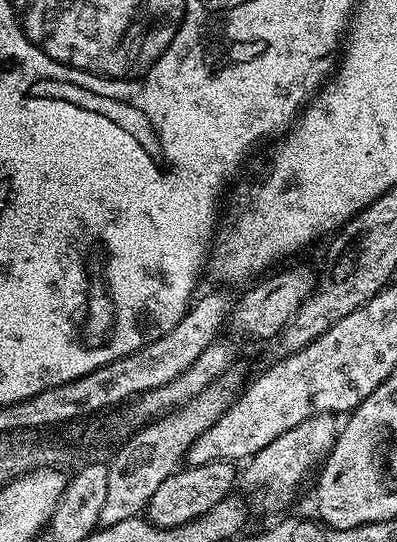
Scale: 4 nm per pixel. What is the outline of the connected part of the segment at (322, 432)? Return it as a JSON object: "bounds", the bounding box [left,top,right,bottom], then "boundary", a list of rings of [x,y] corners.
{"bounds":[239,414,338,509],"boundary":[[[312,414],[302,423],[298,423],[298,427],[290,427],[290,431],[278,435],[278,439],[274,439],[274,443],[262,447],[262,451],[253,455],[239,474],[239,488],[244,488],[243,492],[249,498],[252,496],[264,509],[276,509],[279,505],[286,504],[295,495],[300,480],[312,468],[313,472],[328,456],[329,450],[334,447],[336,442],[337,432],[338,421],[333,414]]]}

